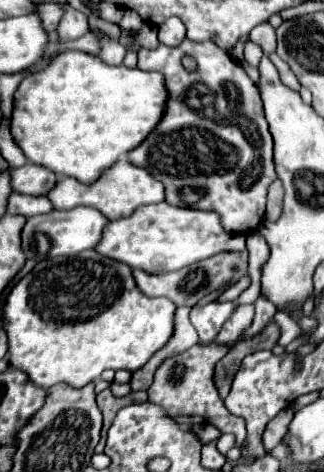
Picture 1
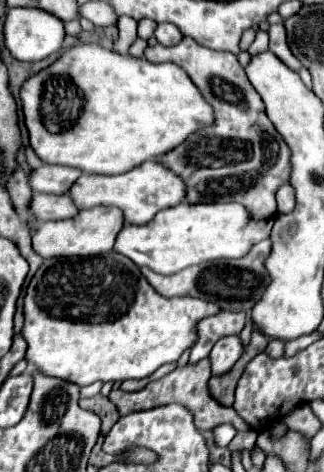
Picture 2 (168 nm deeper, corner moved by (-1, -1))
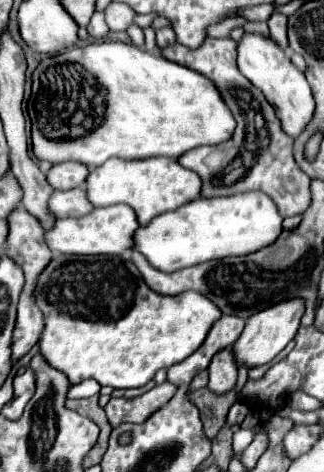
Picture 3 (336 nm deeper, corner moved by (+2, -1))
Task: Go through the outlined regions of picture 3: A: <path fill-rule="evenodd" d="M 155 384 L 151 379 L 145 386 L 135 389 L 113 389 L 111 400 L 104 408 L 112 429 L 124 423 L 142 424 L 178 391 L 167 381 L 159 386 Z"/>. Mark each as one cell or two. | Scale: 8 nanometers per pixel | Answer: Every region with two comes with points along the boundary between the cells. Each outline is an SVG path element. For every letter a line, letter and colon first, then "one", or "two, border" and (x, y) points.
A: two, border (155, 385), (140, 395), (131, 398), (111, 397)

